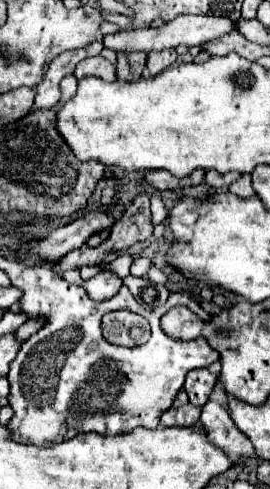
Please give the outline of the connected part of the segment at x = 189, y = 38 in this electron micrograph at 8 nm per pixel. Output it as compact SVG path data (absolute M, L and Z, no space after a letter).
M178 16L176 20L160 26L160 28L142 28L142 30L122 30L116 34L108 34L104 36L104 46L112 48L116 52L120 50L144 50L144 52L160 52L166 48L178 48L180 44L184 46L196 46L202 42L210 42L214 38L220 38L224 34L228 34L230 30L234 30L234 22L230 18L218 18L218 16Z

